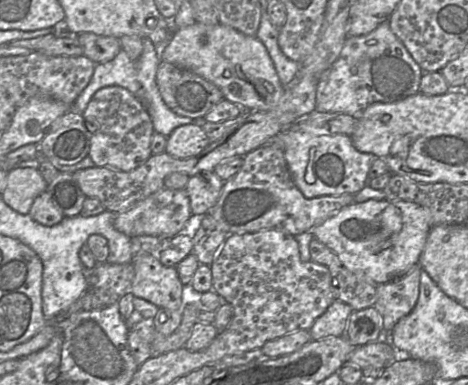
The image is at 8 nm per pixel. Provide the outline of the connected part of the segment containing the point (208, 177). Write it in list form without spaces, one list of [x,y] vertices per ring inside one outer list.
[[[214,171],[201,172],[190,176],[185,191],[188,194],[191,213],[202,217],[218,201],[224,181]]]

